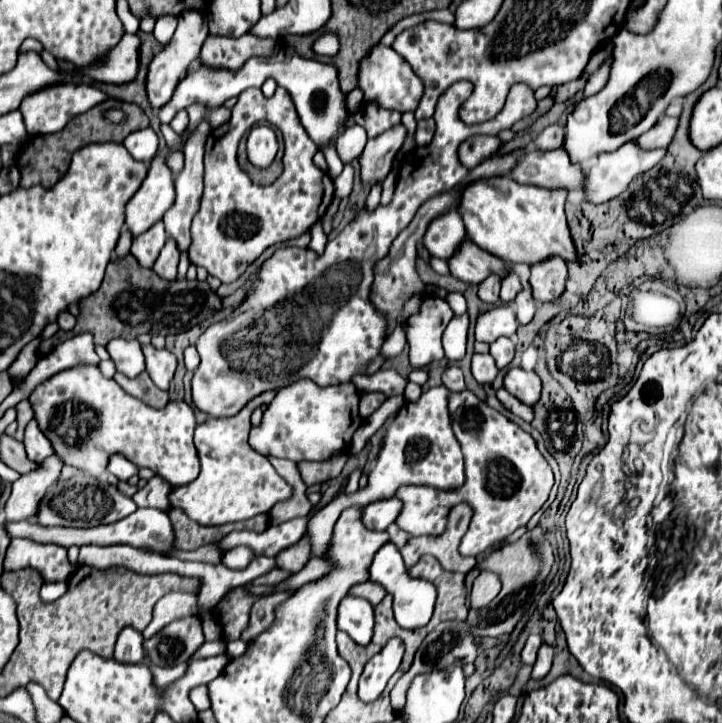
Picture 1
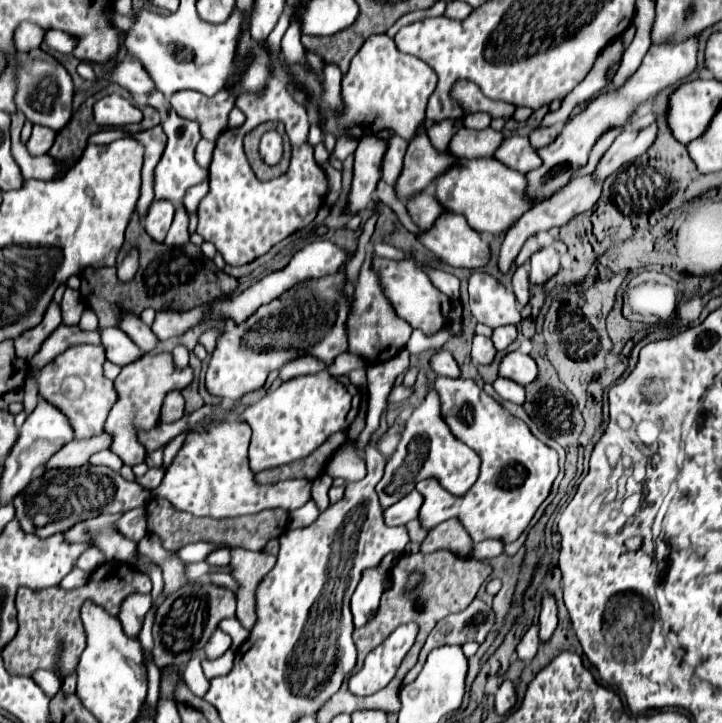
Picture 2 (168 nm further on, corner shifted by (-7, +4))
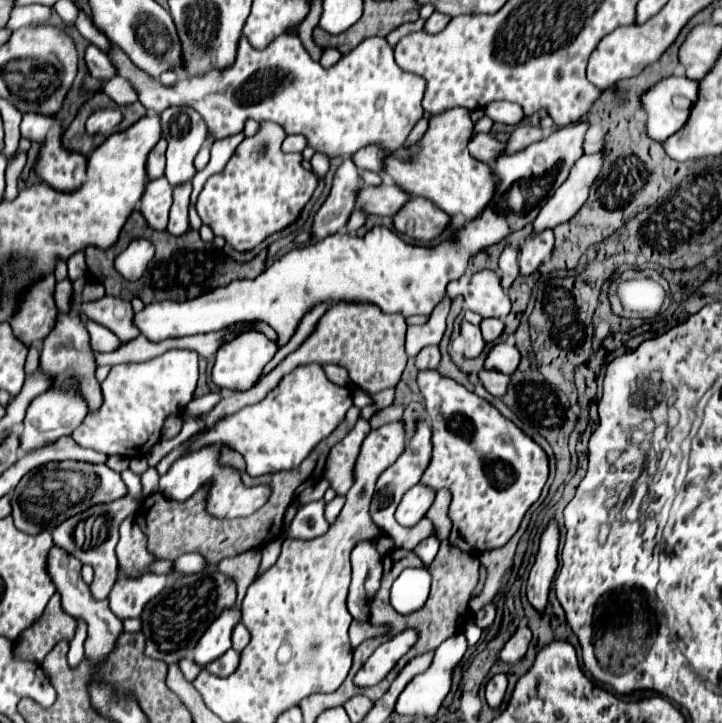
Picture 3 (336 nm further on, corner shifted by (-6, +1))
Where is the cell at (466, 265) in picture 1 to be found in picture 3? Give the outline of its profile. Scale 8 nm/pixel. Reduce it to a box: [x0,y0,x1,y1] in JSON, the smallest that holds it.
[393,197,451,243]

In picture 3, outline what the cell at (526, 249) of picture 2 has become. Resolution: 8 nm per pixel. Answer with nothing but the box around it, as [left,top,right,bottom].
[533,153,603,233]

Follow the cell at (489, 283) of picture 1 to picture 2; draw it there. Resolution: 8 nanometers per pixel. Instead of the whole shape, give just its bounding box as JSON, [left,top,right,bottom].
[498,176,602,272]

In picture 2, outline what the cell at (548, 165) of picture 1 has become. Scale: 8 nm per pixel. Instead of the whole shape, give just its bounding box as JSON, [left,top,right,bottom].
[494,136,542,174]

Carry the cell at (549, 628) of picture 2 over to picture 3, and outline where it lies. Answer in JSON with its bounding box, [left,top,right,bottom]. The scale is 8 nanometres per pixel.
[527,521,559,613]

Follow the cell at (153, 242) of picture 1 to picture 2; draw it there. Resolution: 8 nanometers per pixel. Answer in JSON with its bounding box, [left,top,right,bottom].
[144,200,174,242]

